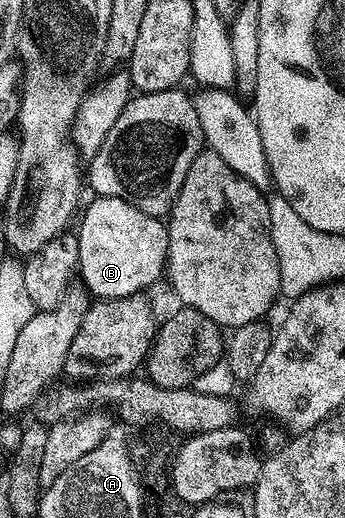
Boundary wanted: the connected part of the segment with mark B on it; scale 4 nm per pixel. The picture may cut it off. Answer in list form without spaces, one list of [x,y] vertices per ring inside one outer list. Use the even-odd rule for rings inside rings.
[[[102,195],[100,197],[94,198],[92,200],[94,203],[90,205],[89,208],[84,211],[80,216],[81,228],[75,231],[77,240],[79,241],[79,279],[80,282],[85,282],[83,284],[84,290],[88,292],[94,300],[100,301],[103,299],[118,299],[119,297],[131,297],[132,295],[140,295],[142,293],[148,292],[148,287],[156,281],[157,278],[162,278],[163,272],[167,267],[167,260],[169,258],[169,228],[164,222],[156,215],[148,215],[143,213],[143,209],[135,209],[135,205],[131,205],[127,201],[122,199],[116,199],[110,195]]]

